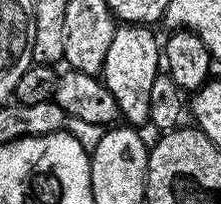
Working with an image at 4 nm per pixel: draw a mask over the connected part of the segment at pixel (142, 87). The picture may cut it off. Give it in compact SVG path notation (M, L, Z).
M122 25L112 37L108 57L104 57L100 76L106 88L116 97L121 118L130 125L149 124L148 100L152 93L152 81L160 74L160 39L146 25Z

